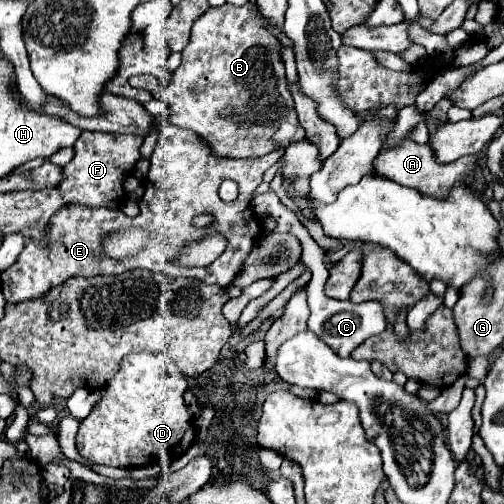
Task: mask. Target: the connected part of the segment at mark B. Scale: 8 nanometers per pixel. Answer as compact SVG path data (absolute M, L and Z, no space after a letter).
M252 2L244 6L224 4L220 8L210 8L194 22L190 42L182 50L182 64L174 70L172 82L168 86L160 86L158 78L150 76L134 76L130 84L134 88L152 92L158 100L166 102L170 108L170 124L196 132L214 150L214 154L222 158L258 158L278 146L286 148L290 142L302 140L304 130L298 124L296 110L292 106L292 94L286 88L284 66L280 58L282 44L270 32L270 28L276 26L264 18L258 6Z

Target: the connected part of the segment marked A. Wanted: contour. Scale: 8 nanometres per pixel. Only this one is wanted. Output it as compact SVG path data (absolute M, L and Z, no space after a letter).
M406 140L402 144L398 144L396 148L390 148L382 154L378 154L374 160L374 170L378 174L382 174L384 178L390 178L402 186L410 186L410 188L418 190L424 196L446 198L456 184L468 184L470 182L470 178L474 176L476 162L478 162L476 156L462 156L450 164L440 164L440 162L436 162L434 152L428 144L416 144L412 140Z

